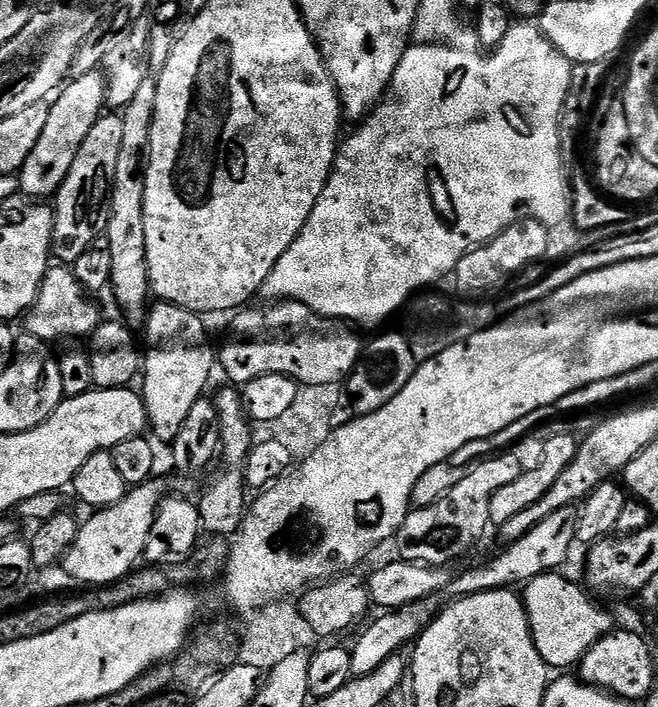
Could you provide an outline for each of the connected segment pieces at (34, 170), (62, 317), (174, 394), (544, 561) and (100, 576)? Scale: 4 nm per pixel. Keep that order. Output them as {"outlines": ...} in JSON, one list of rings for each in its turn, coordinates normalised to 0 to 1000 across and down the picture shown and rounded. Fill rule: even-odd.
{"outlines":[[[[152,99],[105,112],[84,132],[82,140],[73,147],[70,178],[64,182],[64,190],[58,194],[58,202],[53,204],[52,212],[46,216],[46,223],[40,223],[40,229],[27,246],[27,266],[38,279],[84,279],[87,269],[94,263],[94,257],[100,257],[100,246],[106,246],[106,235],[112,235],[112,223],[119,223],[119,212],[125,212],[125,201],[131,201],[131,190],[137,190],[143,173],[149,173],[149,167],[160,157],[160,139],[161,110],[157,100]]],[[[74,378],[71,388],[64,393],[58,421],[35,448],[35,468],[41,474],[68,484],[91,479],[103,481],[97,484],[109,484],[114,482],[109,481],[114,475],[138,477],[155,455],[155,447],[152,447],[152,441],[140,424],[144,423],[129,410],[125,399],[119,399],[119,393],[109,386],[108,378]]],[[[237,427],[226,434],[216,458],[219,579],[229,615],[249,631],[260,629],[261,622],[271,620],[271,608],[277,608],[277,597],[283,597],[295,569],[305,566],[315,556],[310,553],[316,549],[322,519],[327,522],[331,515],[330,494],[322,494],[322,481],[304,453],[309,451],[286,436]]],[[[874,717],[842,721],[836,733],[824,733],[805,755],[787,761],[781,768],[764,777],[766,782],[749,798],[733,798],[726,803],[714,803],[708,809],[688,813],[678,837],[682,844],[719,843],[728,837],[749,837],[754,832],[777,833],[778,826],[795,829],[804,820],[818,818],[825,809],[847,808],[851,796],[868,784],[875,769],[880,723]]],[[[233,676],[219,685],[196,689],[185,710],[141,723],[140,731],[123,740],[116,765],[97,786],[96,808],[117,827],[128,826],[122,829],[163,829],[195,813],[214,796],[228,761],[228,744],[234,744],[237,724],[251,702],[248,682]]]]}

